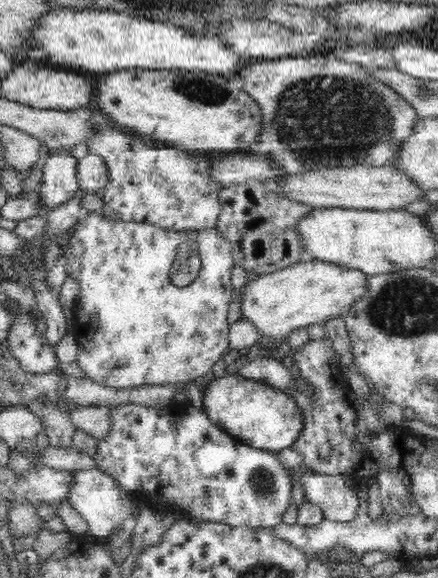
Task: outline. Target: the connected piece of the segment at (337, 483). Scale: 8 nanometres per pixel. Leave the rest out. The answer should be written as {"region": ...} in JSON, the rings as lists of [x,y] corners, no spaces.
{"region":[[[305,472],[301,478],[305,498],[324,509],[324,518],[338,524],[358,518],[360,497],[346,480],[338,475],[316,475]]]}

